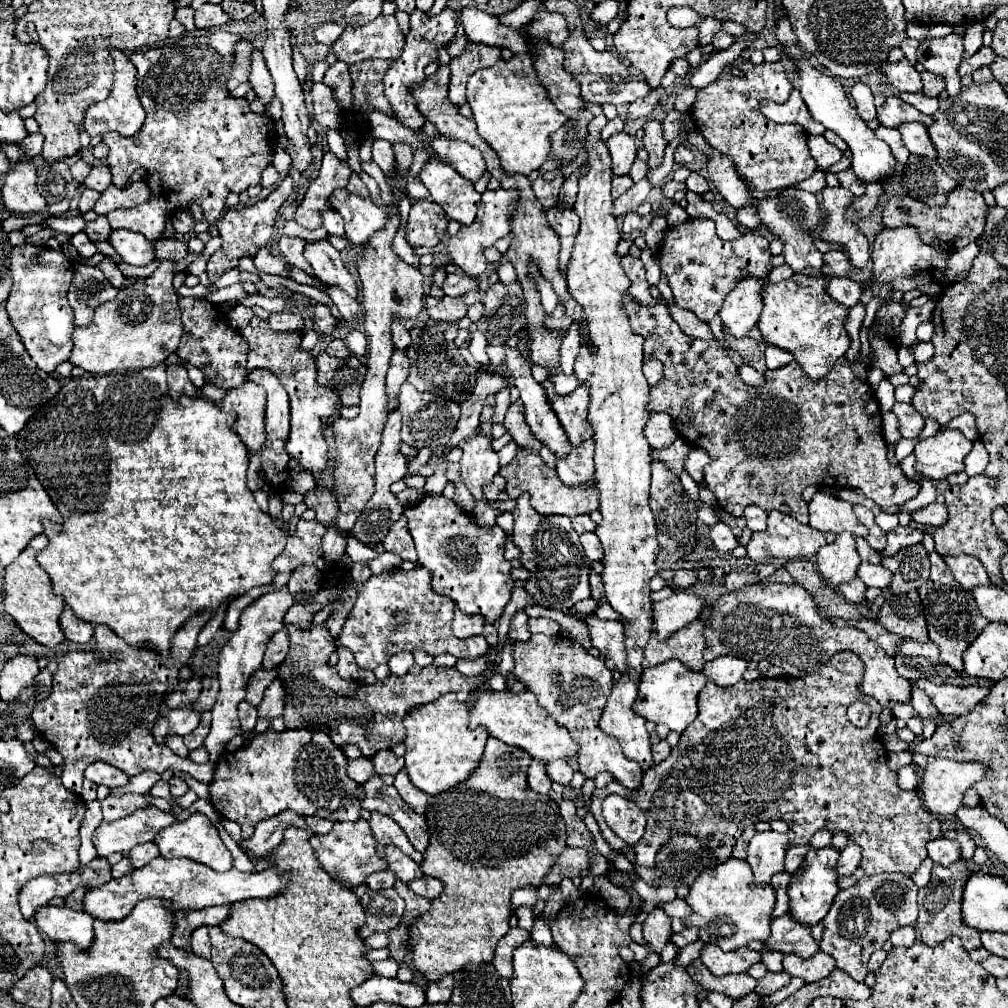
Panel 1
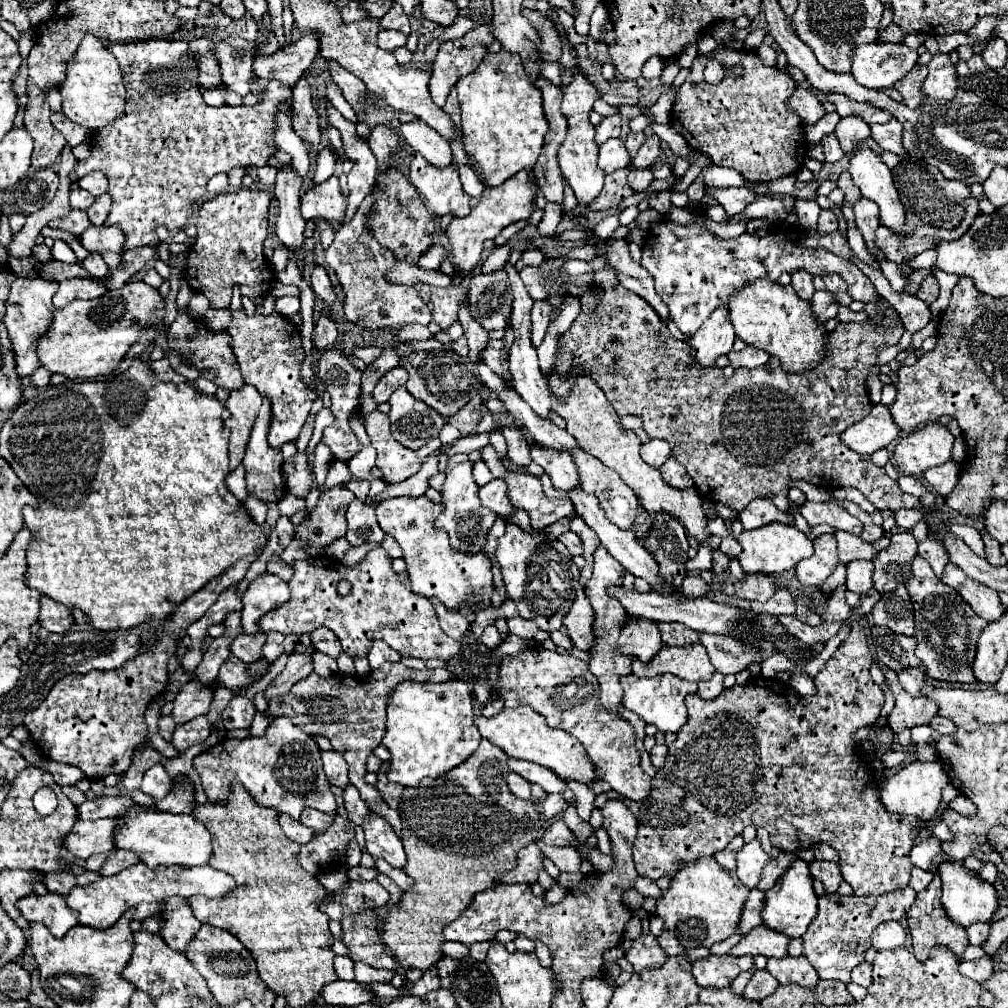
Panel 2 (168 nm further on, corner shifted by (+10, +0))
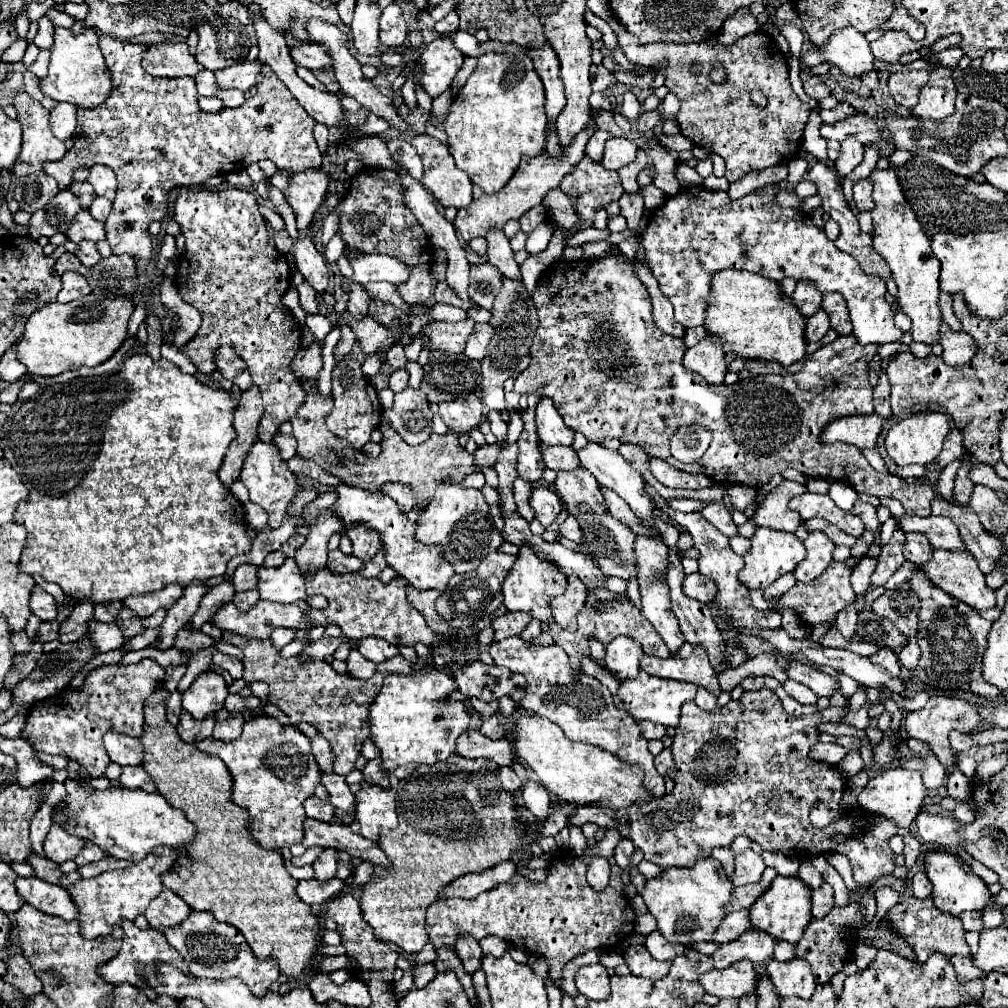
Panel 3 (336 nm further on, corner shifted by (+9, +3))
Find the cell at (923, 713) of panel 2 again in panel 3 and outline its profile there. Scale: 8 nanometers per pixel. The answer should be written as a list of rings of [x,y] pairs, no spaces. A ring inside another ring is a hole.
[[[933,696],[933,698],[929,698],[927,708],[917,710],[917,712],[909,712],[907,718],[903,718],[905,732],[911,738],[917,738],[917,740],[931,744],[933,752],[937,754],[939,762],[945,768],[955,766],[955,756],[953,756],[953,750],[951,750],[951,744],[949,744],[949,732],[957,730],[957,732],[969,734],[971,730],[979,728],[979,724],[981,724],[981,714],[975,710],[973,704],[969,704],[965,700],[957,700],[957,698],[947,698],[947,696]]]

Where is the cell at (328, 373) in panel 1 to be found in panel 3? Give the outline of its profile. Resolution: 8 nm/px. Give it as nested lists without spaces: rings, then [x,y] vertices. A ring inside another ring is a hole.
[[[345,360],[333,368],[333,400],[333,412],[327,416],[329,430],[339,438],[351,440],[355,450],[361,450],[371,440],[371,432],[379,428],[383,408],[375,388],[371,388],[369,382],[363,378],[361,366],[355,360]]]

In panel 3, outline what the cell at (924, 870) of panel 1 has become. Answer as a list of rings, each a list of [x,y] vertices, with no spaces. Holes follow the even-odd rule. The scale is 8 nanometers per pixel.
[[[917,872],[917,874],[913,876],[911,888],[913,888],[913,896],[915,896],[915,898],[921,898],[921,900],[923,900],[923,898],[931,896],[931,882],[929,882],[929,878],[927,878],[925,872]]]

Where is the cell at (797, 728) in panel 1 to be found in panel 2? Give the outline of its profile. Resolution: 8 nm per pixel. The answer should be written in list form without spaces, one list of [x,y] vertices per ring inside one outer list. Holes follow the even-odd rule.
[[[854,625],[848,639],[838,647],[838,651],[824,663],[824,667],[818,671],[818,675],[812,679],[816,685],[816,693],[814,695],[800,695],[792,689],[790,683],[780,683],[776,679],[762,679],[756,677],[756,681],[748,681],[746,685],[734,685],[730,689],[724,689],[716,699],[702,699],[700,695],[686,695],[686,707],[688,707],[688,723],[678,731],[678,739],[668,745],[668,757],[666,763],[656,771],[652,783],[654,789],[650,791],[650,795],[642,801],[628,801],[626,797],[618,795],[616,791],[608,791],[608,793],[600,793],[596,795],[594,801],[594,809],[590,815],[590,825],[594,829],[600,827],[602,823],[602,813],[600,809],[604,807],[604,801],[608,799],[620,799],[626,803],[626,807],[634,813],[636,821],[638,821],[638,837],[634,841],[634,865],[640,877],[648,877],[652,881],[660,879],[660,877],[668,877],[672,879],[680,869],[684,869],[688,863],[700,859],[700,857],[712,857],[718,851],[722,851],[722,847],[726,847],[736,835],[742,833],[742,829],[746,825],[754,825],[754,827],[766,827],[766,831],[770,833],[770,841],[772,845],[776,845],[782,851],[798,851],[804,847],[812,847],[818,843],[828,843],[832,845],[838,855],[840,855],[840,869],[844,875],[844,881],[848,881],[854,889],[856,895],[870,895],[870,893],[882,893],[882,891],[894,891],[898,887],[908,887],[908,879],[910,879],[910,871],[912,871],[912,863],[910,863],[910,849],[920,833],[920,819],[918,817],[906,817],[906,815],[896,815],[890,813],[880,797],[878,797],[878,783],[874,777],[874,769],[870,767],[870,763],[864,759],[860,745],[856,741],[856,731],[864,725],[872,725],[876,723],[876,719],[880,717],[880,709],[884,705],[884,691],[872,681],[870,677],[870,651],[868,651],[867,636],[864,635],[860,625]]]

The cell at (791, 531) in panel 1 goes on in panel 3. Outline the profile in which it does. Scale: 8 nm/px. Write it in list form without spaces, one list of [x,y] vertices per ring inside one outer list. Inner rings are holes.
[[[757,528],[751,542],[753,542],[753,546],[745,556],[743,570],[739,572],[739,582],[745,584],[751,590],[767,588],[779,576],[783,576],[787,572],[793,572],[795,566],[805,558],[803,542],[795,534],[789,534],[789,532],[779,532],[779,530],[771,530],[771,528]]]

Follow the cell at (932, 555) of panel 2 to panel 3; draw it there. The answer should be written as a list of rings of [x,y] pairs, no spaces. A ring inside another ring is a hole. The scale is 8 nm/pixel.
[[[911,532],[911,534],[905,534],[905,546],[903,546],[903,554],[905,554],[905,560],[911,560],[915,564],[923,564],[931,558],[931,546],[929,546],[929,540],[919,534],[919,532]]]

